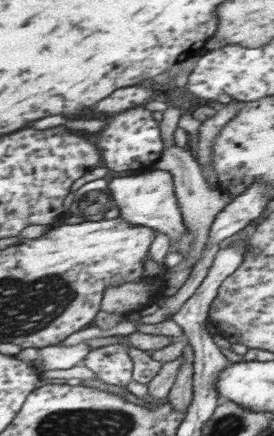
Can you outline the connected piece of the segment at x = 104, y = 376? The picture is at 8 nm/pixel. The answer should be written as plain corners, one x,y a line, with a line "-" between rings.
124,336
126,343
117,343
91,349
82,360
96,378
109,385
126,387
132,379
134,362
128,355
128,347
133,347

